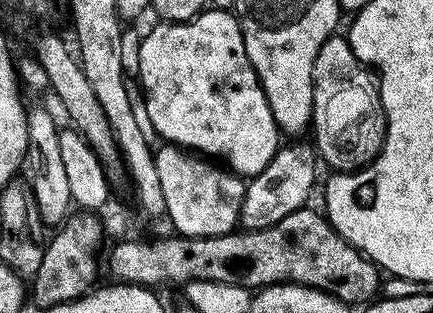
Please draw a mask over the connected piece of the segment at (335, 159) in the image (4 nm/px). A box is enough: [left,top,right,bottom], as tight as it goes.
[309,35,387,171]

